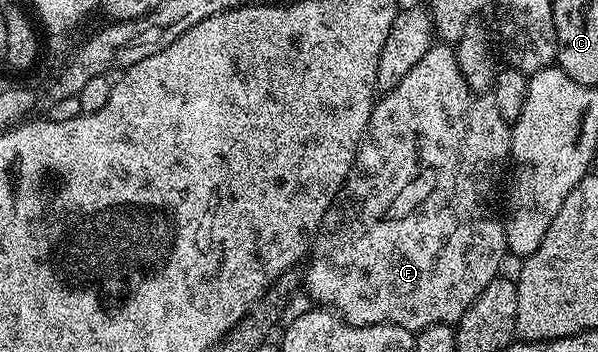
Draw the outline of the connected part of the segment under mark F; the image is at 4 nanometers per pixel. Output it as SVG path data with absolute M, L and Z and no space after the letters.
M433 45L424 54L423 60L419 60L419 64L415 64L415 68L411 68L411 72L407 72L407 76L403 76L399 84L395 84L395 88L384 91L376 99L369 128L365 131L360 148L357 149L351 172L331 208L327 208L319 224L317 237L313 240L313 249L307 255L309 266L304 267L304 289L309 289L310 296L317 301L314 303L336 312L352 326L398 326L416 332L440 322L456 324L463 312L471 308L479 292L483 292L483 288L487 288L487 284L491 284L491 280L498 277L499 262L507 253L503 214L502 211L501 214L497 211L497 189L501 186L501 177L504 174L506 177L510 162L511 126L503 120L503 116L499 116L495 100L488 93L477 93L468 86L459 68L457 51L452 45Z

